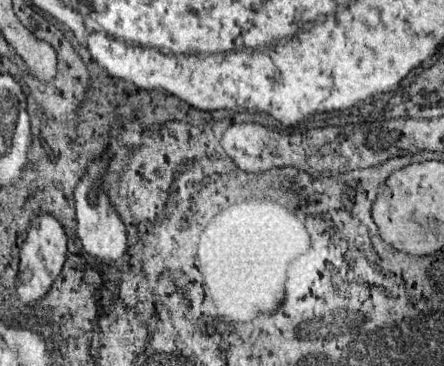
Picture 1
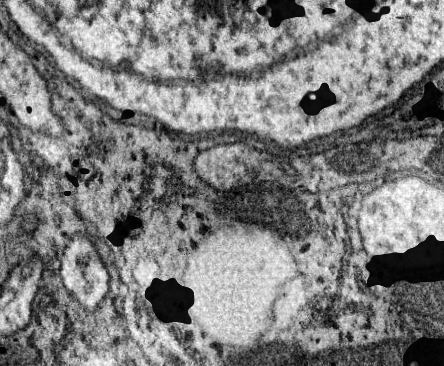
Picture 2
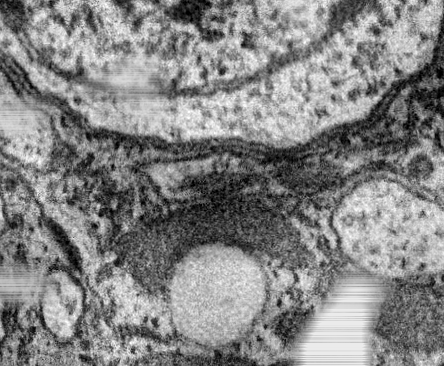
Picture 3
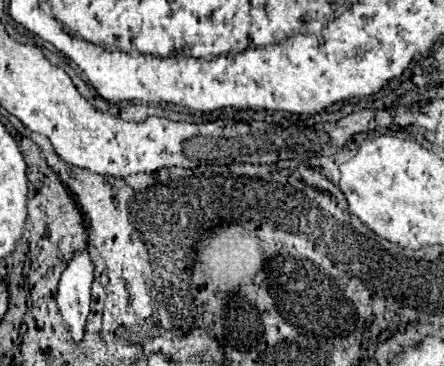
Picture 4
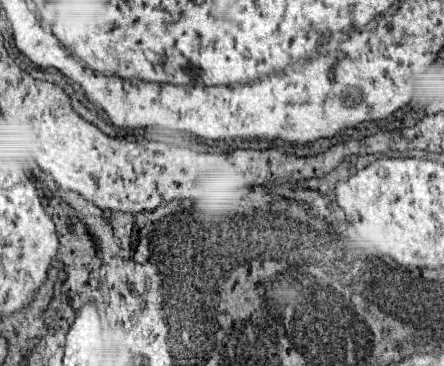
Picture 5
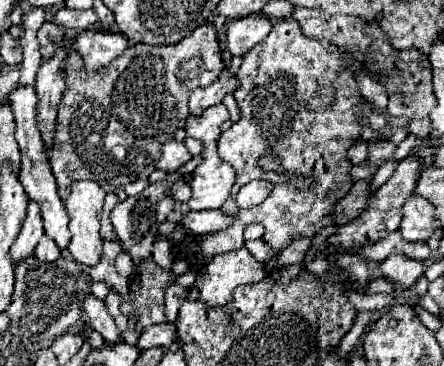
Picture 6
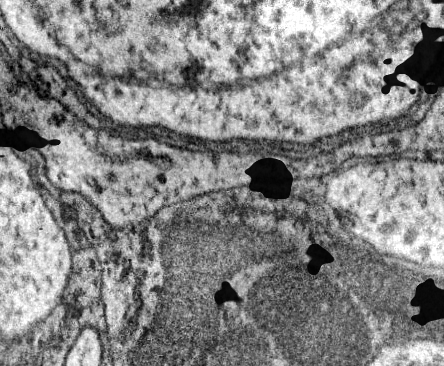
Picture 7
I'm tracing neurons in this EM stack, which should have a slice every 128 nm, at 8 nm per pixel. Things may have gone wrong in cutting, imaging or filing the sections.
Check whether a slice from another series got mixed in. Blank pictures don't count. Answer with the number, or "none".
6

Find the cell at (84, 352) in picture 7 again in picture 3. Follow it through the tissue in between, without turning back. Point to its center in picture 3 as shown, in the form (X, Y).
(64, 303)

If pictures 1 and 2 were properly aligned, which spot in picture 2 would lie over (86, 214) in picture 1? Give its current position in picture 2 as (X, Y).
(71, 234)

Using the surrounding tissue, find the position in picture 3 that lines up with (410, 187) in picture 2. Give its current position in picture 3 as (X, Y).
(385, 196)

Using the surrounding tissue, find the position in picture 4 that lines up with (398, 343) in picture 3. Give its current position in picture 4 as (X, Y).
(409, 311)

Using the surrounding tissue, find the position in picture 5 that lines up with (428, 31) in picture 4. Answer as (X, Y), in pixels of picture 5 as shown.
(437, 53)

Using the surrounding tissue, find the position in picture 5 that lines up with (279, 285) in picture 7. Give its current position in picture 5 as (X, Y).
(279, 285)

